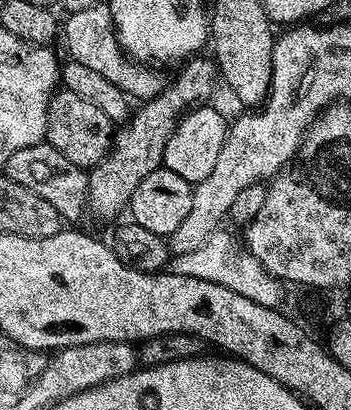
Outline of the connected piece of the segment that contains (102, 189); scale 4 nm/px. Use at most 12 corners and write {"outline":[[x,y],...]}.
{"outline":[[191,57],[115,130],[89,168],[88,211],[114,219],[219,78]]}

